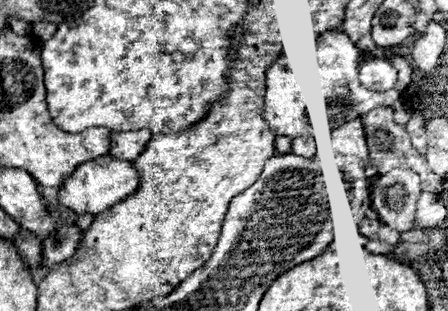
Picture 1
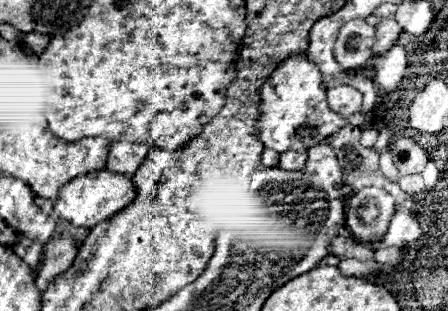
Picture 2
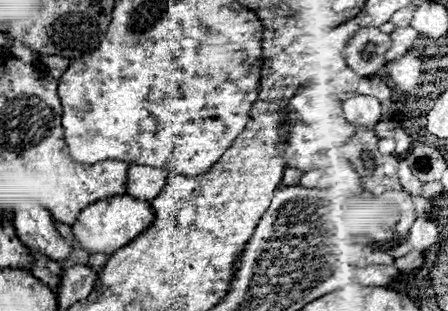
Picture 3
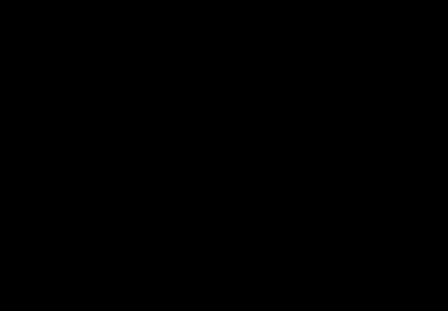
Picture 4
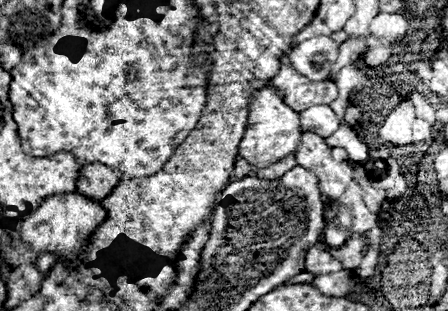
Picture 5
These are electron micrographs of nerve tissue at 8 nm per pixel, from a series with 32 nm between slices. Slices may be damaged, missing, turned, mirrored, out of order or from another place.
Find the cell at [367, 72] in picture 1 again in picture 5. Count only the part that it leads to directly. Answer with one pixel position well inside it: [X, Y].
[320, 120]

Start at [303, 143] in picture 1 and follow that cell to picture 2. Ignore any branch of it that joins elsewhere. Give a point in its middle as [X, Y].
[292, 161]

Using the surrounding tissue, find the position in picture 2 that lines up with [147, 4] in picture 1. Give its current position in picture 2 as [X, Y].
[143, 17]

